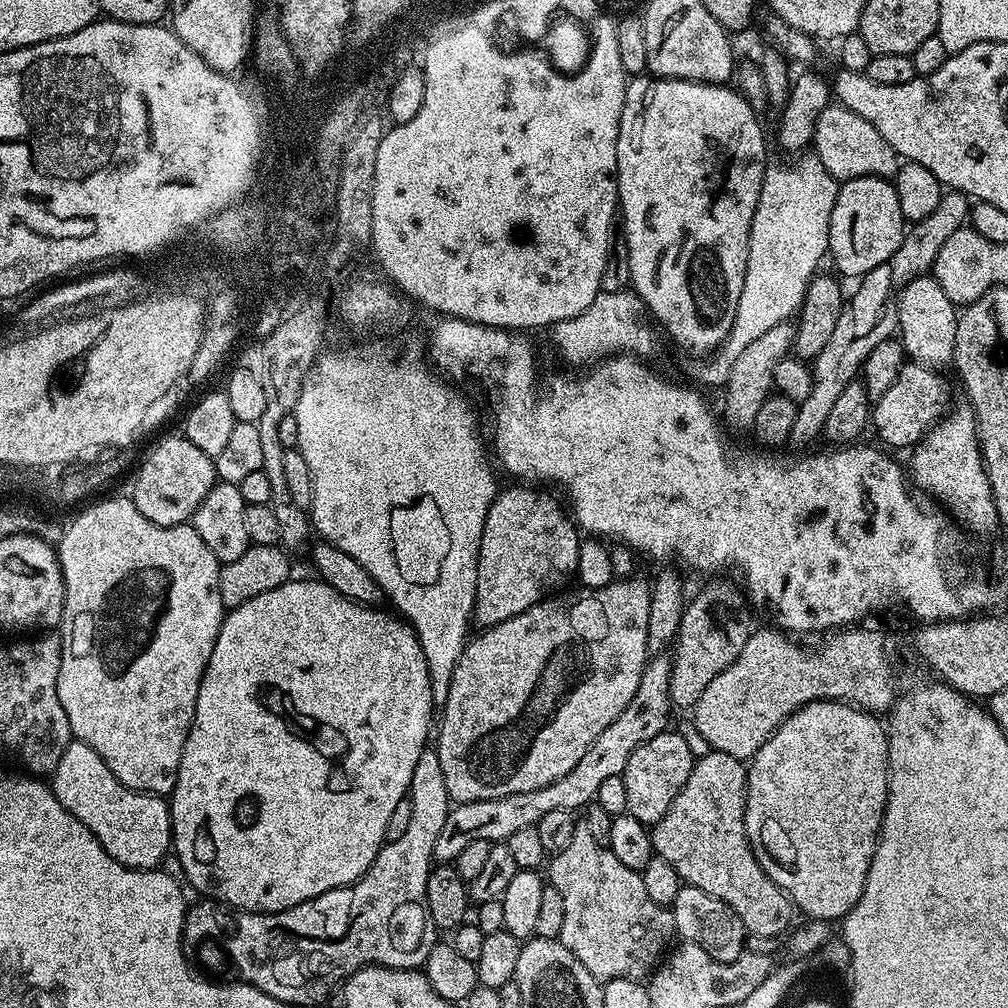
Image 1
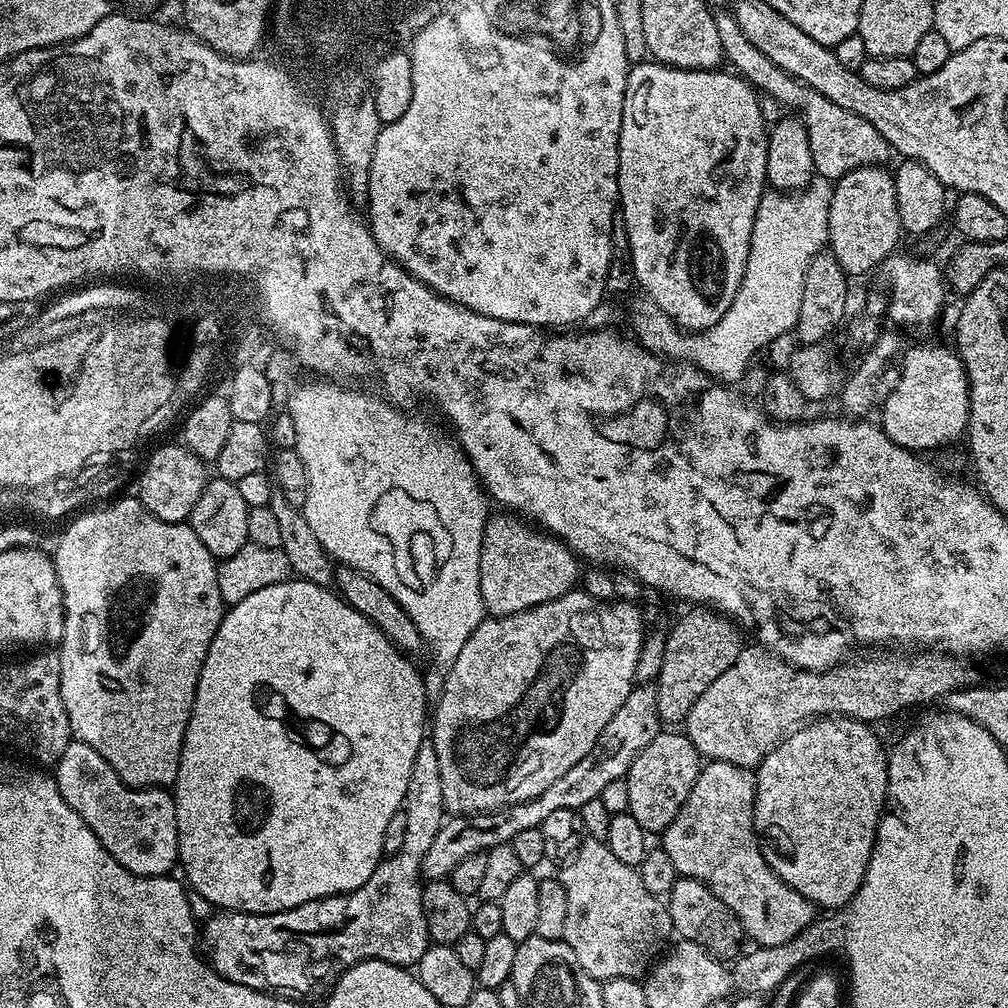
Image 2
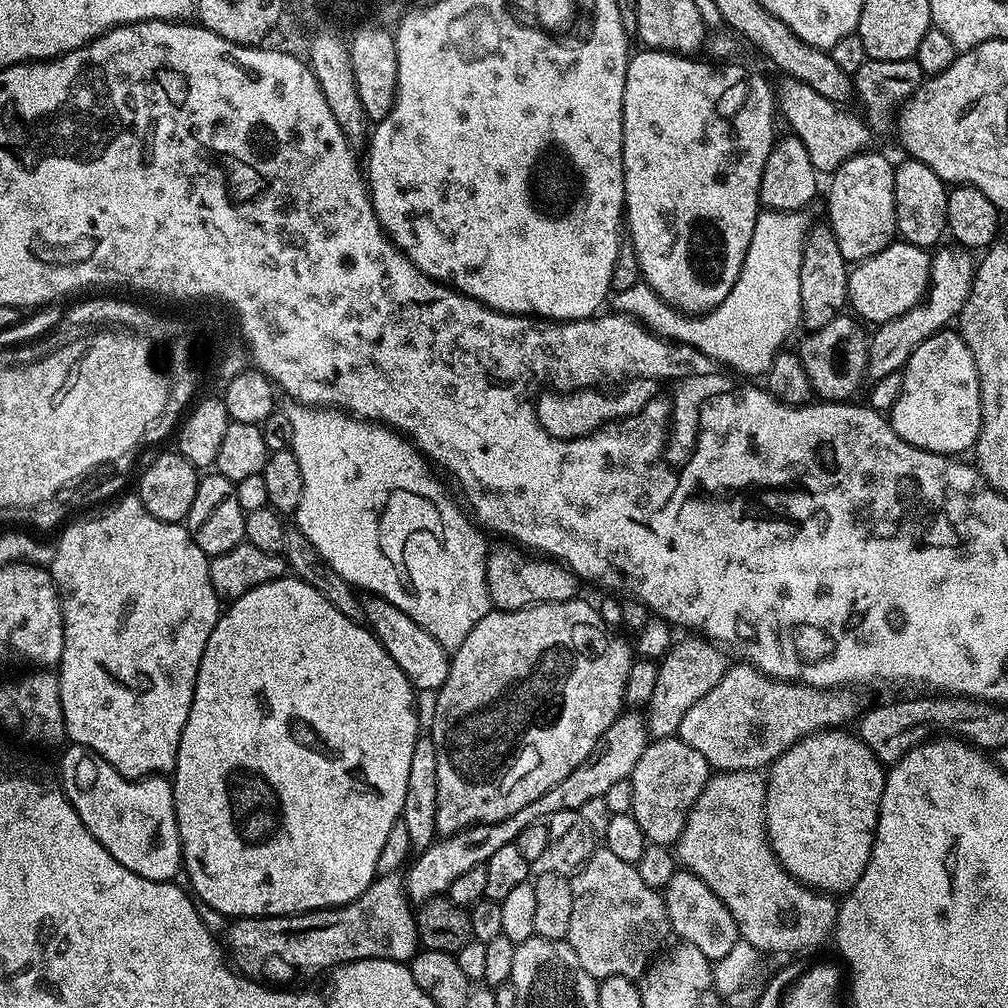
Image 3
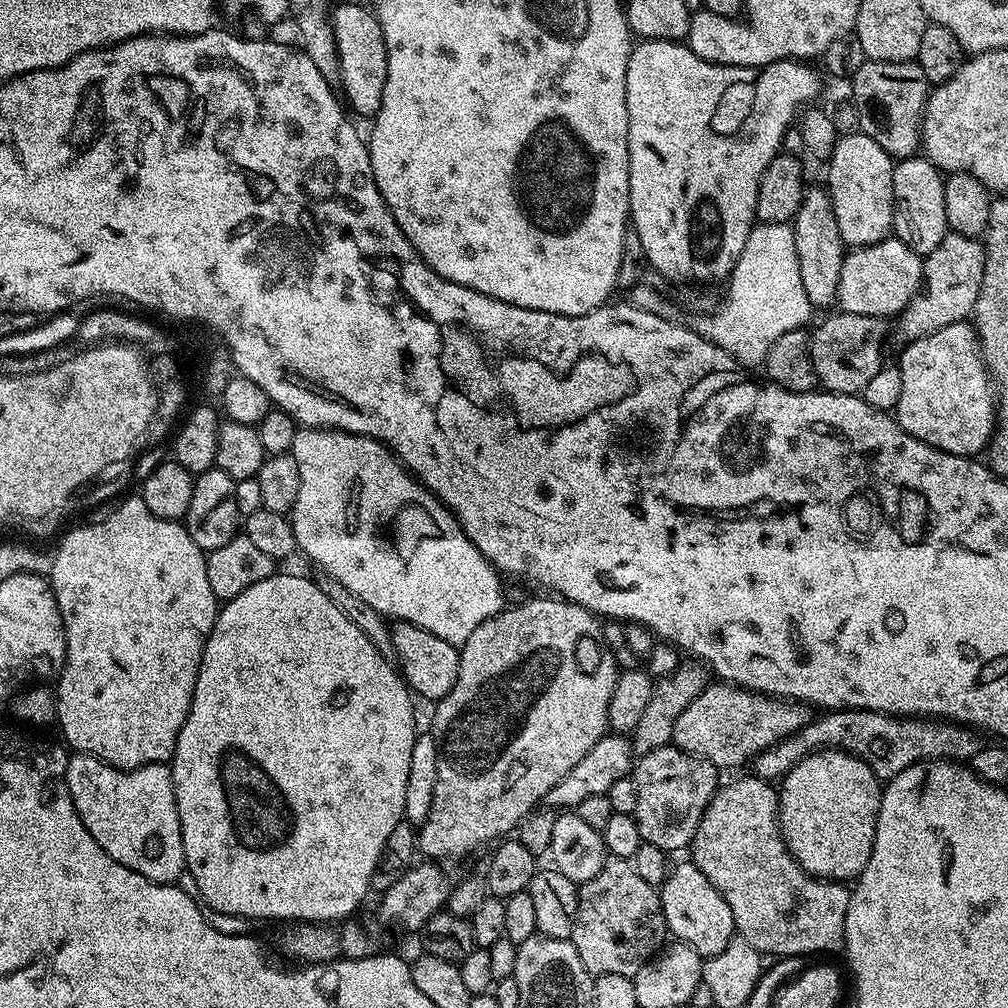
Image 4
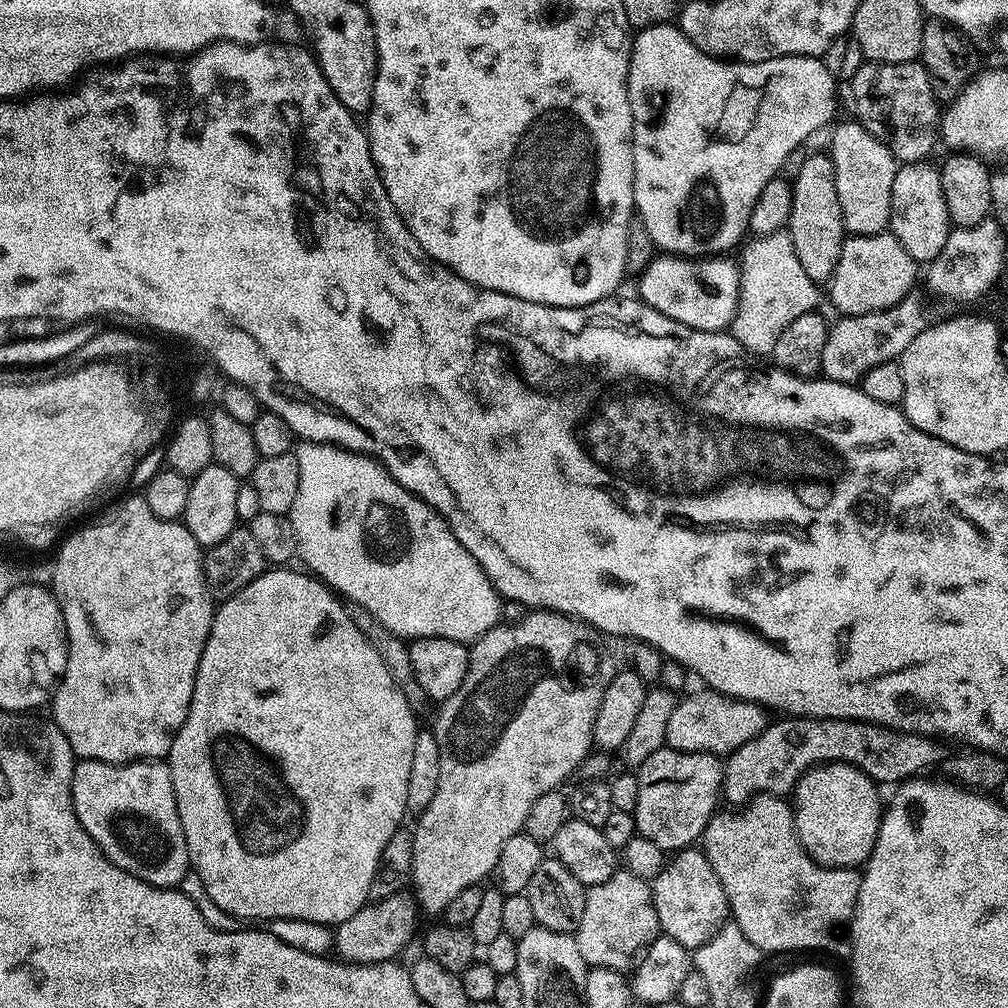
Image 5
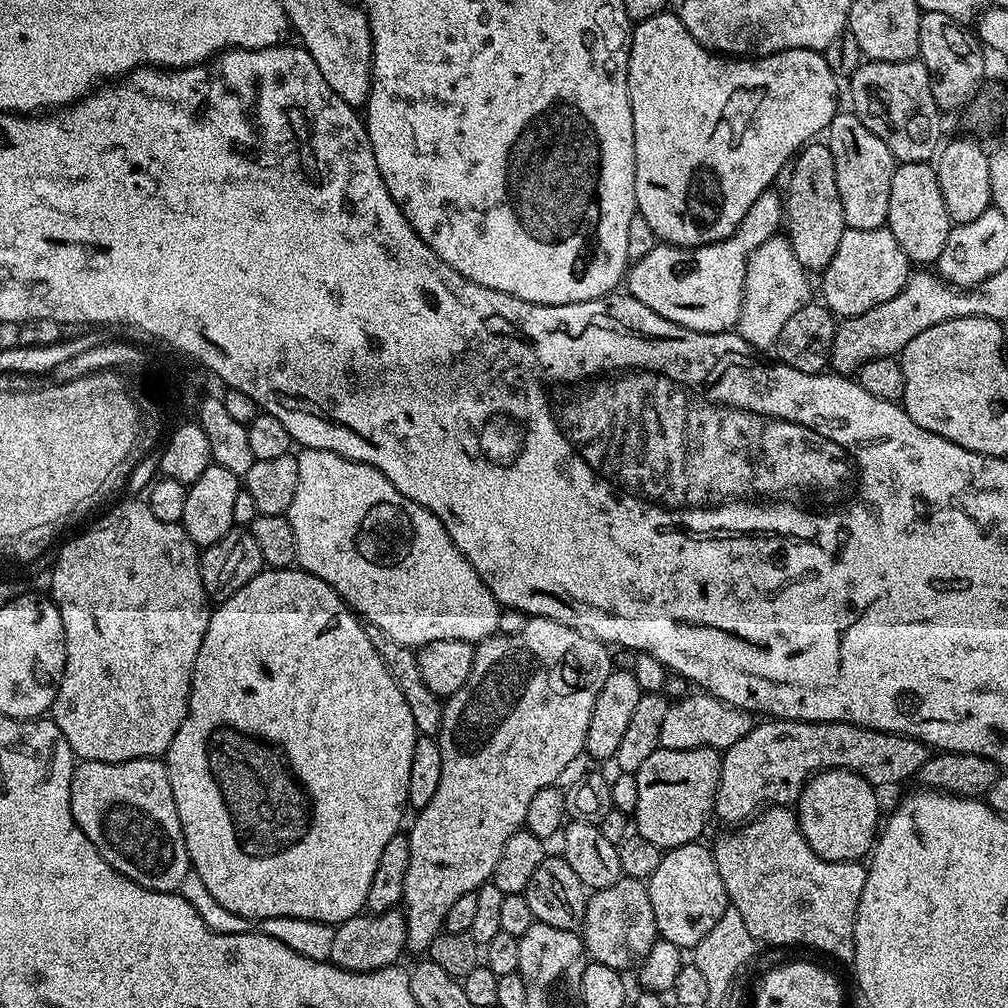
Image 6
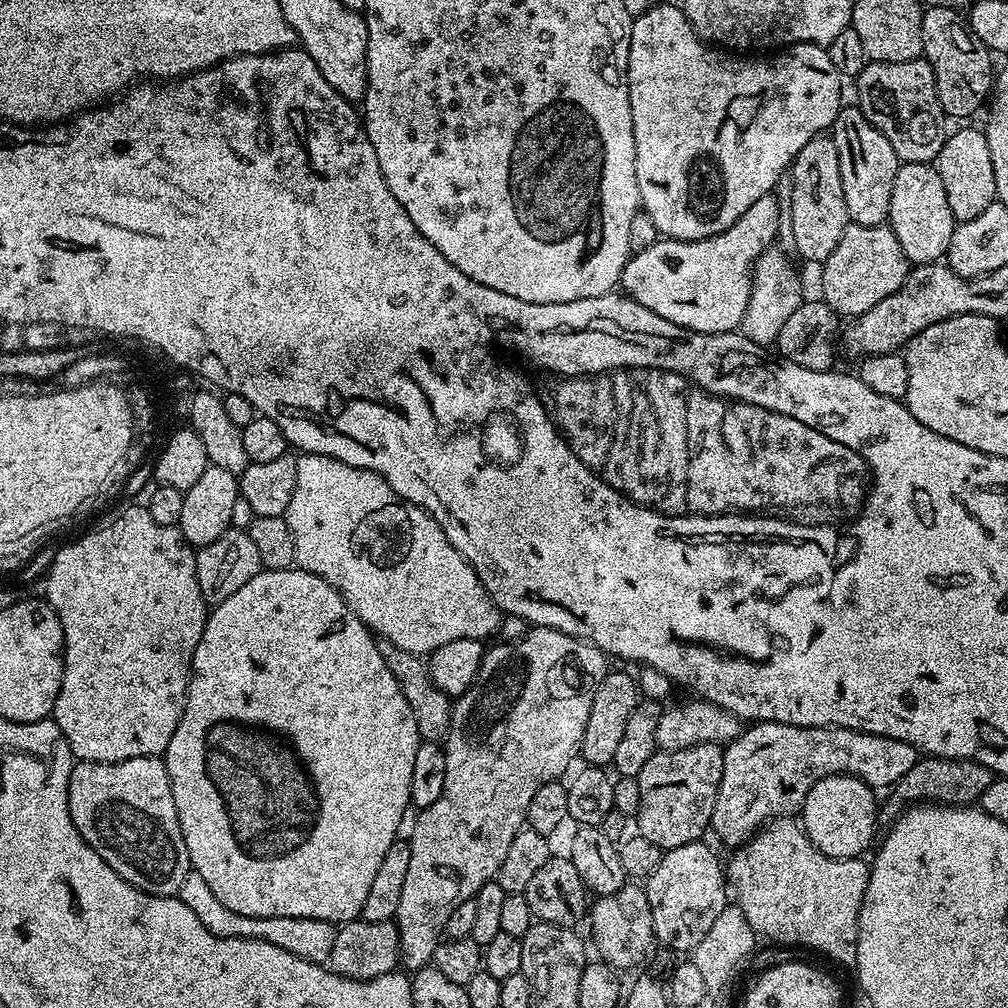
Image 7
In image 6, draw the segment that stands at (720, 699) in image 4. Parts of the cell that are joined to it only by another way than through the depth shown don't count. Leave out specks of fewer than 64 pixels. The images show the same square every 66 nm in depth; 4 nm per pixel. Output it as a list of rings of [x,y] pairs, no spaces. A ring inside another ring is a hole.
[[[696,694],[688,696],[669,707],[660,731],[660,747],[670,750],[690,750],[691,748],[715,748],[723,750],[734,746],[738,738],[746,738],[754,726],[754,716],[733,704],[722,702],[716,696]]]

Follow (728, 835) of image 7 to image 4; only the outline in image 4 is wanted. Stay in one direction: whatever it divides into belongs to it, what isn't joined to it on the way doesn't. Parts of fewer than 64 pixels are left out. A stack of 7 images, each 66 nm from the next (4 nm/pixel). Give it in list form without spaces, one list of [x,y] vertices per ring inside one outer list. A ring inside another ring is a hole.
[[[845,708],[828,710],[817,718],[809,719],[802,730],[779,740],[765,752],[756,755],[751,761],[751,771],[760,780],[779,781],[802,758],[811,752],[821,752],[823,748],[839,748],[857,756],[882,782],[892,780],[906,766],[921,764],[923,760],[946,760],[949,762],[968,762],[982,747],[982,736],[977,729],[963,724],[954,724],[935,718],[909,718],[906,716],[887,716],[884,712],[871,712],[869,708]]]

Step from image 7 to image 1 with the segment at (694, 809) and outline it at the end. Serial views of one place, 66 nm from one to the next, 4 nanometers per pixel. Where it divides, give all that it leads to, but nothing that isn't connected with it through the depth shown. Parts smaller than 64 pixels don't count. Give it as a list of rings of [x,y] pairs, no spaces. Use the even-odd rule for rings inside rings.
[[[665,730],[650,742],[642,742],[634,754],[630,754],[630,762],[626,762],[623,770],[623,778],[626,782],[626,806],[627,815],[638,818],[638,822],[646,825],[657,824],[670,810],[670,802],[678,798],[678,790],[686,786],[686,778],[690,778],[690,770],[694,763],[692,748],[688,740],[680,732]]]

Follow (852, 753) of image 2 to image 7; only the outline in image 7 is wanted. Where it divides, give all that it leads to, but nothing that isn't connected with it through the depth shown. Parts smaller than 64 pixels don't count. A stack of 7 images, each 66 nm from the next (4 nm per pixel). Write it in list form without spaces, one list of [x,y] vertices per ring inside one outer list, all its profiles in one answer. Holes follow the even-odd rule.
[[[823,776],[815,780],[810,794],[806,794],[802,809],[802,827],[810,842],[822,854],[839,860],[855,860],[863,857],[868,847],[873,847],[876,836],[877,793],[853,776]]]

